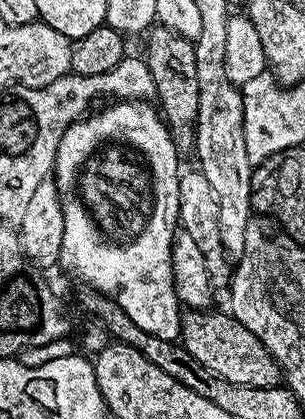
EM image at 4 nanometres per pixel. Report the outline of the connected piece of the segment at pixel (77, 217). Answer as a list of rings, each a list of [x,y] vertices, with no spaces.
[[[115,101],[104,111],[88,114],[79,120],[78,123],[71,124],[61,137],[61,145],[57,149],[55,158],[55,170],[53,178],[55,187],[59,190],[59,200],[63,202],[63,220],[65,221],[65,237],[61,241],[61,253],[59,254],[58,266],[64,267],[67,271],[72,271],[80,280],[80,284],[96,287],[101,293],[108,295],[141,330],[149,333],[153,337],[161,337],[172,341],[178,340],[181,335],[181,304],[175,295],[174,273],[171,264],[171,249],[174,245],[179,222],[179,177],[181,166],[179,167],[179,151],[175,148],[175,143],[171,140],[172,128],[165,122],[162,114],[152,104],[147,101]]]

